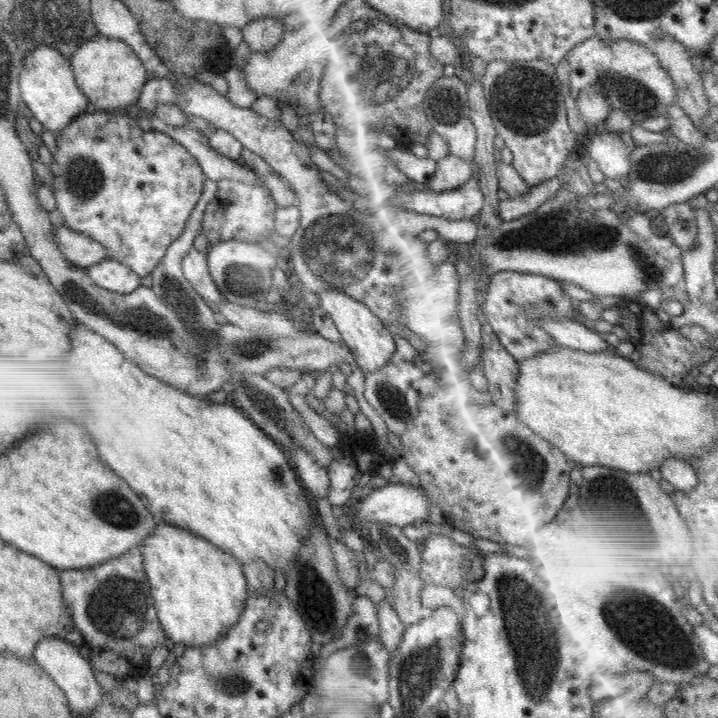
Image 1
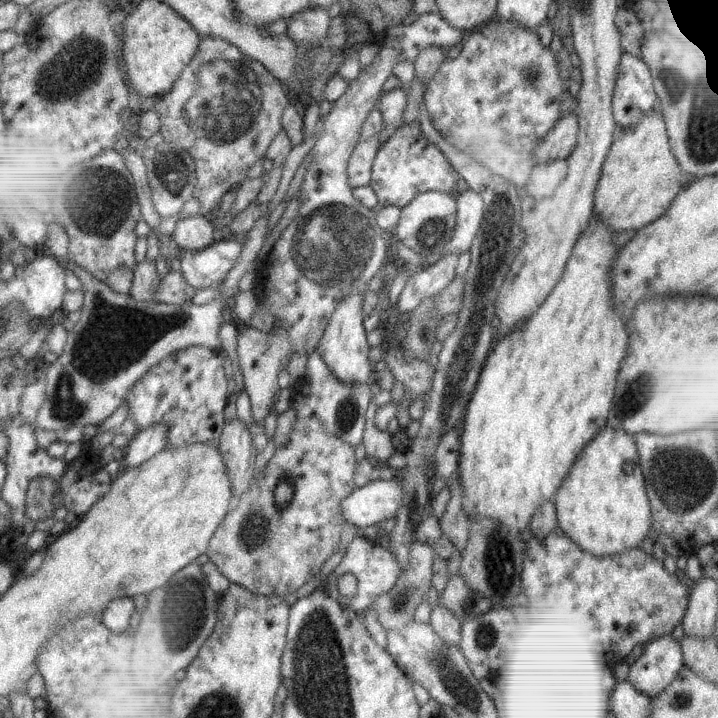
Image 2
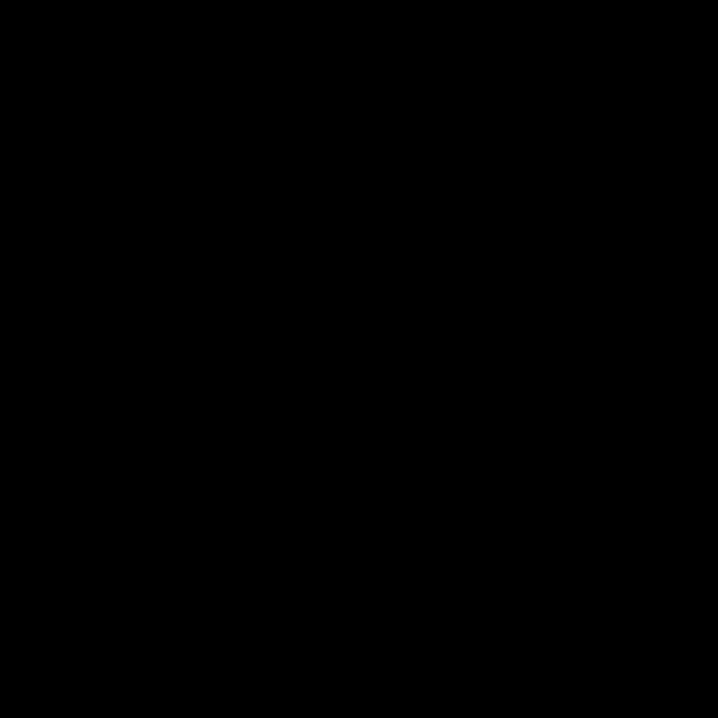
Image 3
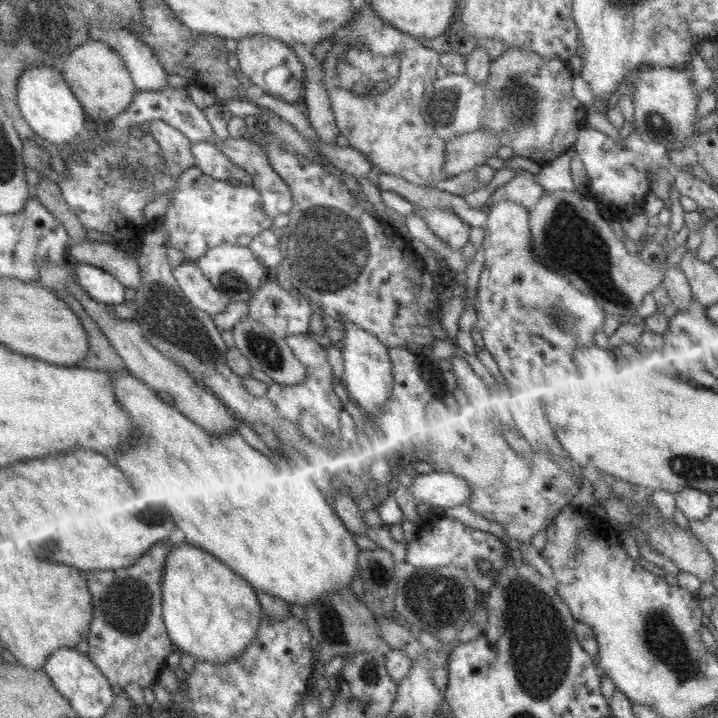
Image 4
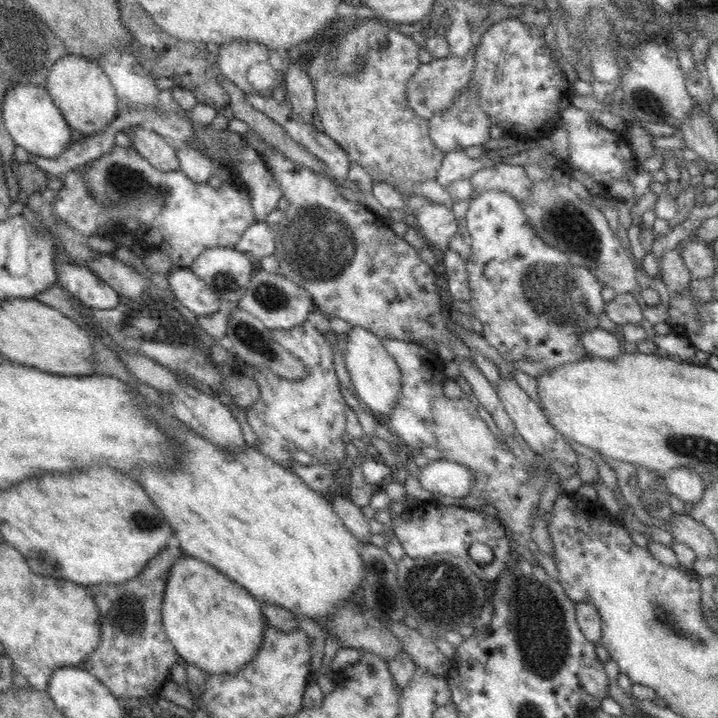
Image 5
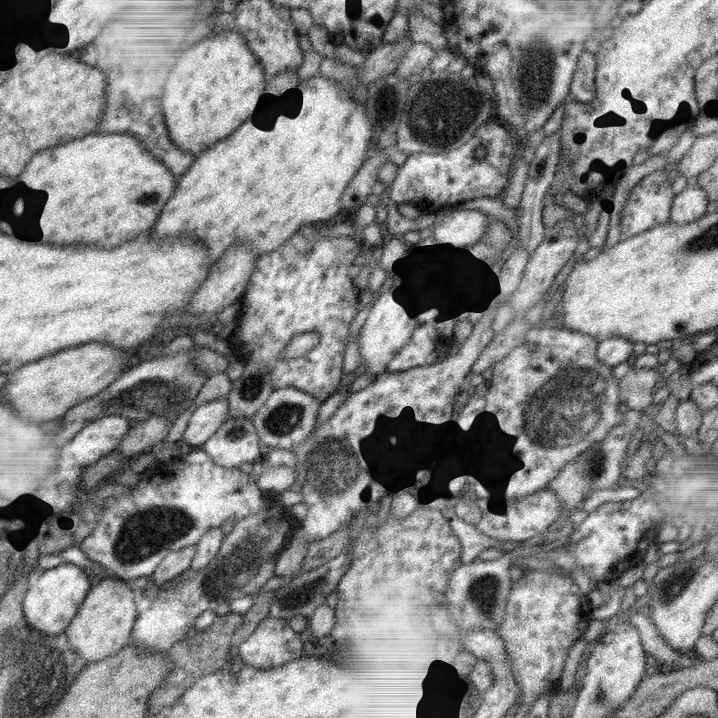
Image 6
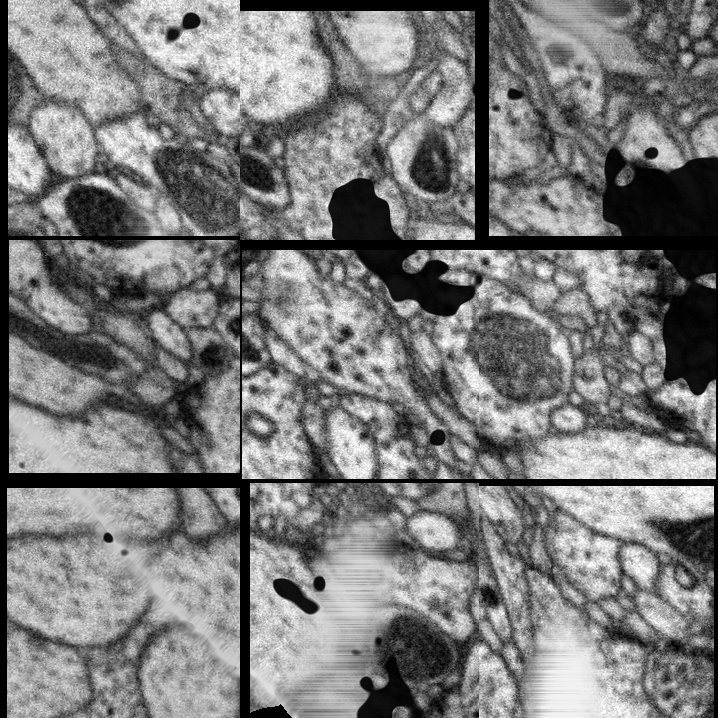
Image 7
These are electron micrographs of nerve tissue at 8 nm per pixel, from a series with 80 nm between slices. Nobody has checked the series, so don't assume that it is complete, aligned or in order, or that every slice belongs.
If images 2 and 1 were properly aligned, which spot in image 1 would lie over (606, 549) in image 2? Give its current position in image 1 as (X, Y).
(217, 642)

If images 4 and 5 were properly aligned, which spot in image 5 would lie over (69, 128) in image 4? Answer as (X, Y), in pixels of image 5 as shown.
(53, 137)

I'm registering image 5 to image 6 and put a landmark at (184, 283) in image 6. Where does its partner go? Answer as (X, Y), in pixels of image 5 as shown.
(180, 436)

